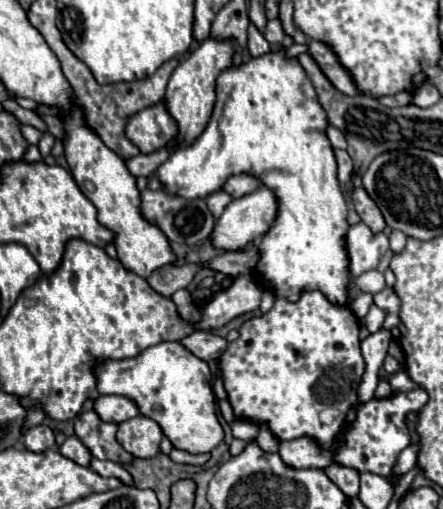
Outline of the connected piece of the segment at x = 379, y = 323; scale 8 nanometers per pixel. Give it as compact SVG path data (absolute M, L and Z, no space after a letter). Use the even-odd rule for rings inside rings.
M374 303L370 306L368 313L361 321L367 325L369 333L377 333L381 327L383 327L383 322L385 319L385 311L377 307Z

